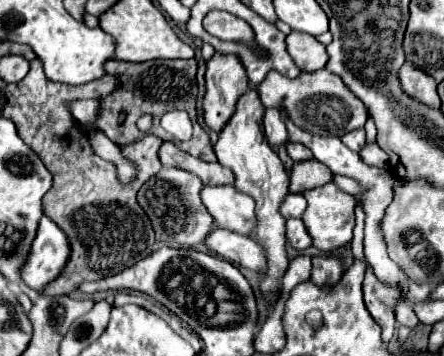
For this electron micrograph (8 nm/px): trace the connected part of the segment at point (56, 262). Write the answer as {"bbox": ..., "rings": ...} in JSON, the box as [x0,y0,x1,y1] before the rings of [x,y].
{"bbox":[23,216,71,290],"rings":[[[47,216],[41,218],[37,238],[31,248],[31,258],[23,266],[23,280],[35,290],[43,290],[65,268],[71,256],[67,234]]]}

